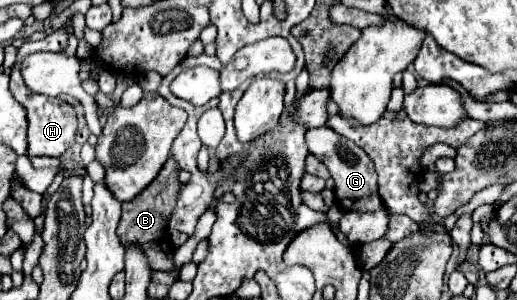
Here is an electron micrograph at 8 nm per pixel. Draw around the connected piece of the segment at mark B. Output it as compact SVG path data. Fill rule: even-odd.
M168 159L164 169L160 171L160 177L156 177L156 181L152 181L152 185L148 185L148 189L144 189L144 193L140 193L140 197L134 197L132 201L122 203L122 219L118 225L118 235L120 241L132 243L138 241L144 251L148 253L148 261L152 269L162 269L162 271L170 271L174 269L174 249L168 243L168 229L166 229L166 221L176 205L176 197L182 189L182 183L178 181L178 173L180 167L176 165L174 159Z

